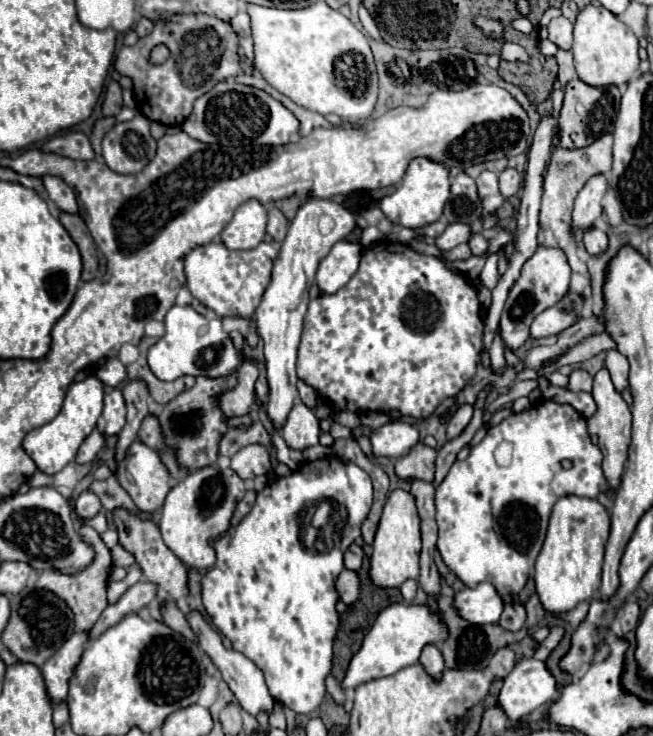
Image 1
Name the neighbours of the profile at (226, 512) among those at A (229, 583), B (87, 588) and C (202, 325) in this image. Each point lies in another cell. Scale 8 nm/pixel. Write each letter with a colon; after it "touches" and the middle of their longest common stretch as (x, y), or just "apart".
A: touches (214, 549)
B: apart
C: apart

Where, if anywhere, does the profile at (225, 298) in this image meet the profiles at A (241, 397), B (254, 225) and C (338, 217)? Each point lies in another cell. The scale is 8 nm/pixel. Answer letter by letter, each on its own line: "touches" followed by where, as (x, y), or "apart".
A: apart
B: touches (237, 249)
C: touches (270, 279)

